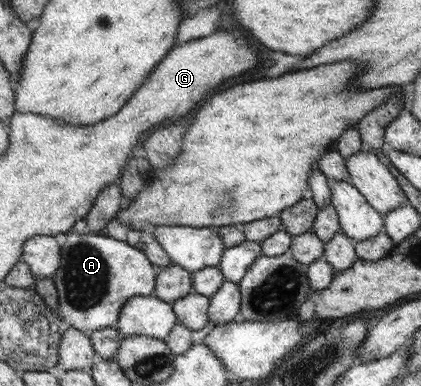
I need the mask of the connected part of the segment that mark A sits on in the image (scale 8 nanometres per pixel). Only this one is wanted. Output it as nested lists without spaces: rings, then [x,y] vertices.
[[[72,230],[67,232],[66,242],[62,249],[60,269],[56,276],[51,277],[58,291],[57,313],[64,319],[68,327],[90,333],[97,329],[116,328],[119,324],[120,313],[124,305],[133,296],[151,296],[165,302],[174,302],[194,292],[193,274],[179,265],[158,269],[153,265],[144,250],[129,245],[128,242],[118,241],[109,235],[79,234]]]

